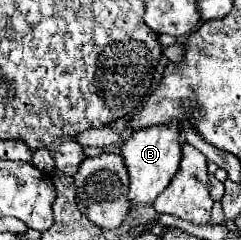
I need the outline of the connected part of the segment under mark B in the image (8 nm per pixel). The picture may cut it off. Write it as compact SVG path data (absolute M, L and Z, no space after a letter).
M177 123L159 125L159 127L147 127L135 131L127 141L121 145L121 155L125 161L125 167L129 171L129 201L151 205L155 197L169 185L173 175L179 169L181 161L181 139L179 139L179 127Z

